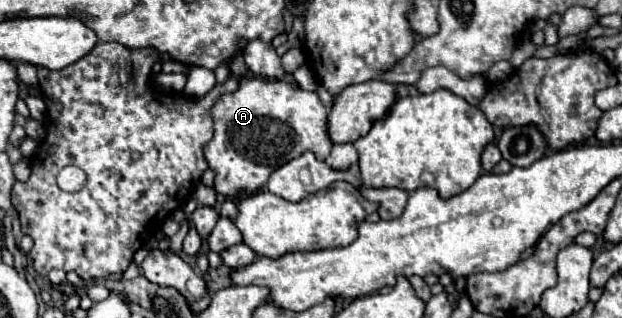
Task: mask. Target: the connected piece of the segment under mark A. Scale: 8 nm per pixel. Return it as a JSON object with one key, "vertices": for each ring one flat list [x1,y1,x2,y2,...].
{"vertices":[[242,77,240,87,234,93,224,93,218,97,210,109,214,119,214,137,204,145,204,159,208,167,216,173,214,191,224,197,252,195,260,191,272,171,284,163,300,157,304,151,312,151,316,159,324,161,332,149,332,141,326,133,326,107,320,103,314,91,304,91,296,83,282,79,264,79,264,77]]}

